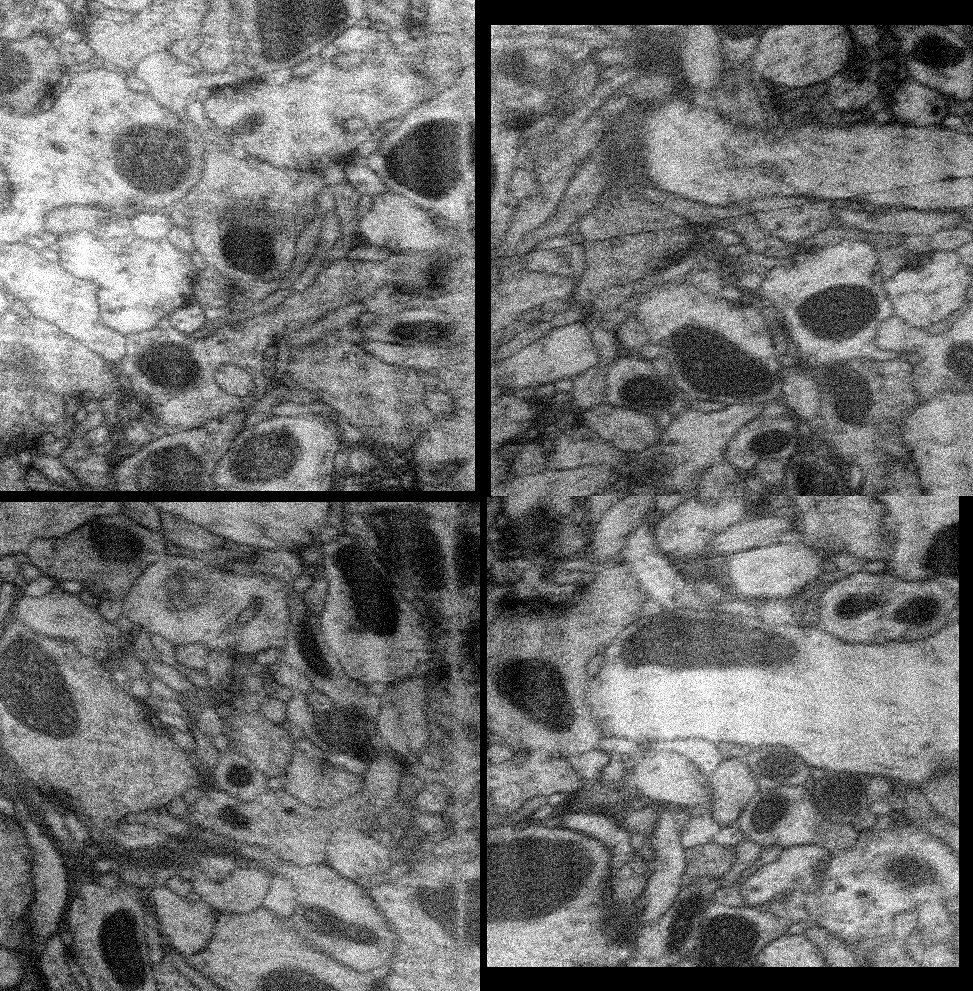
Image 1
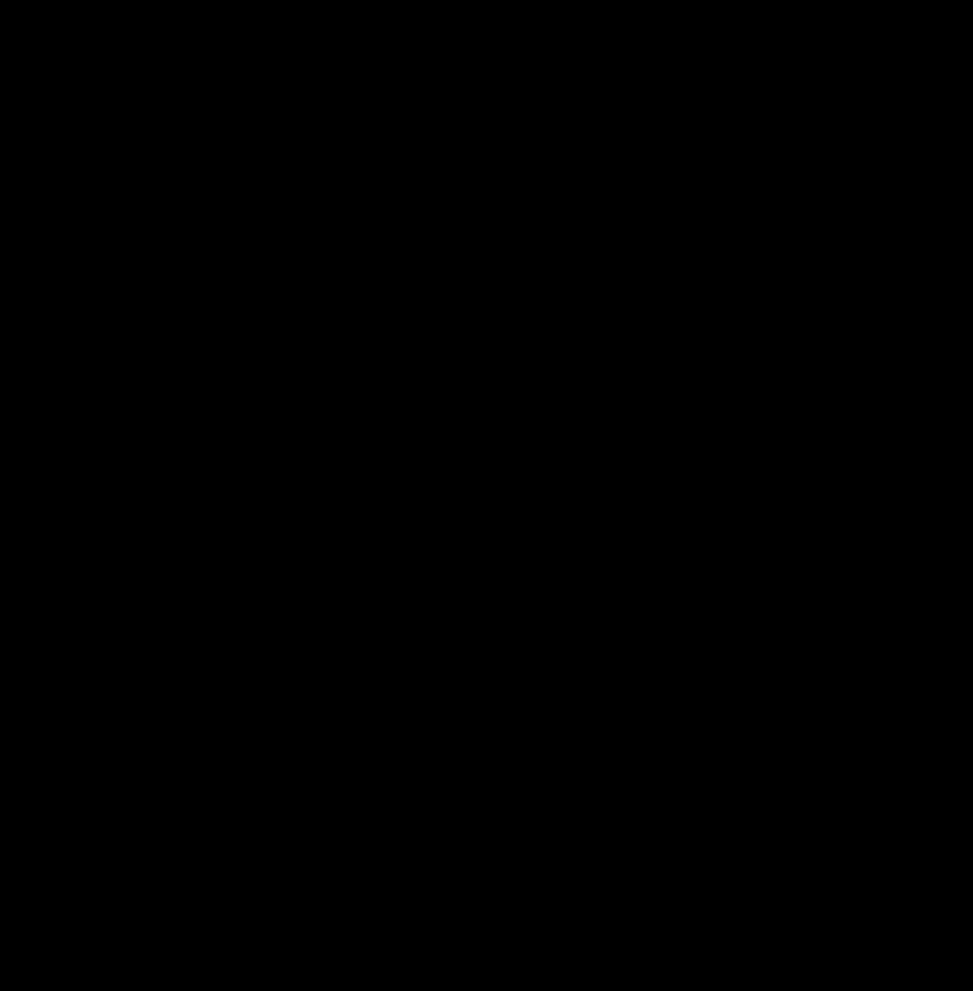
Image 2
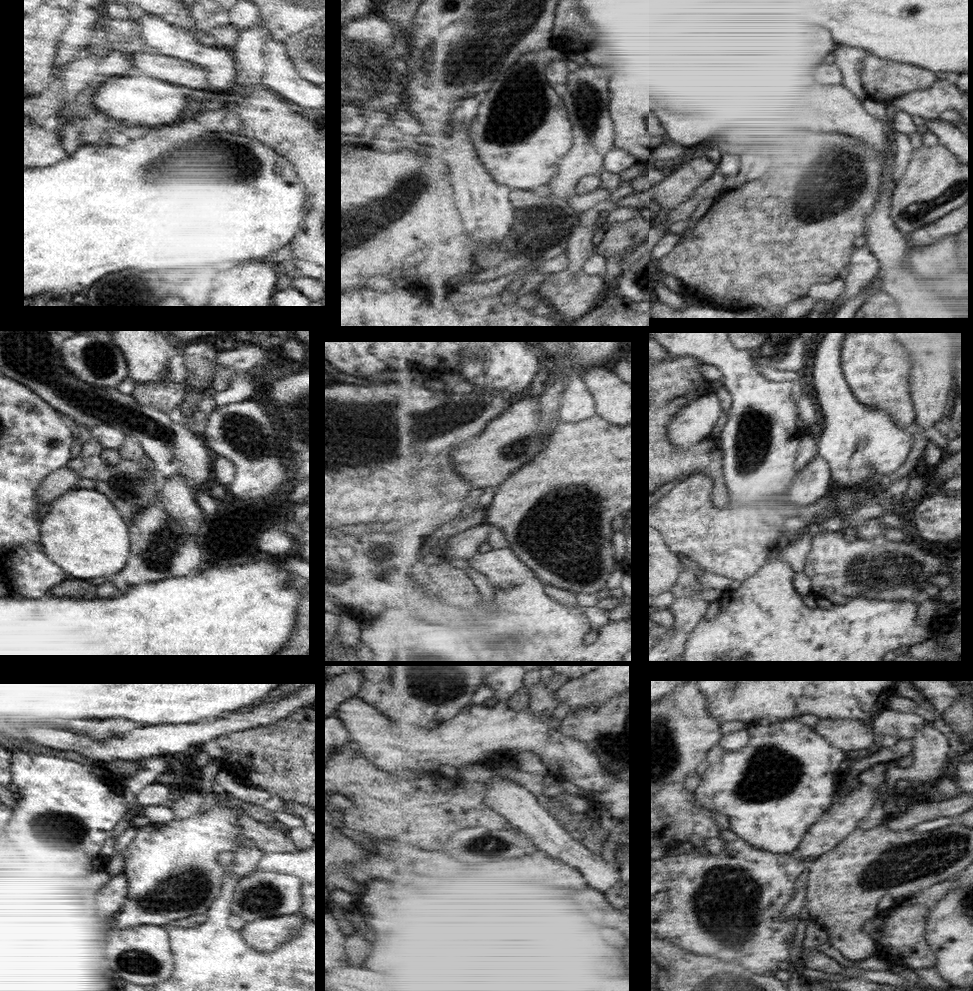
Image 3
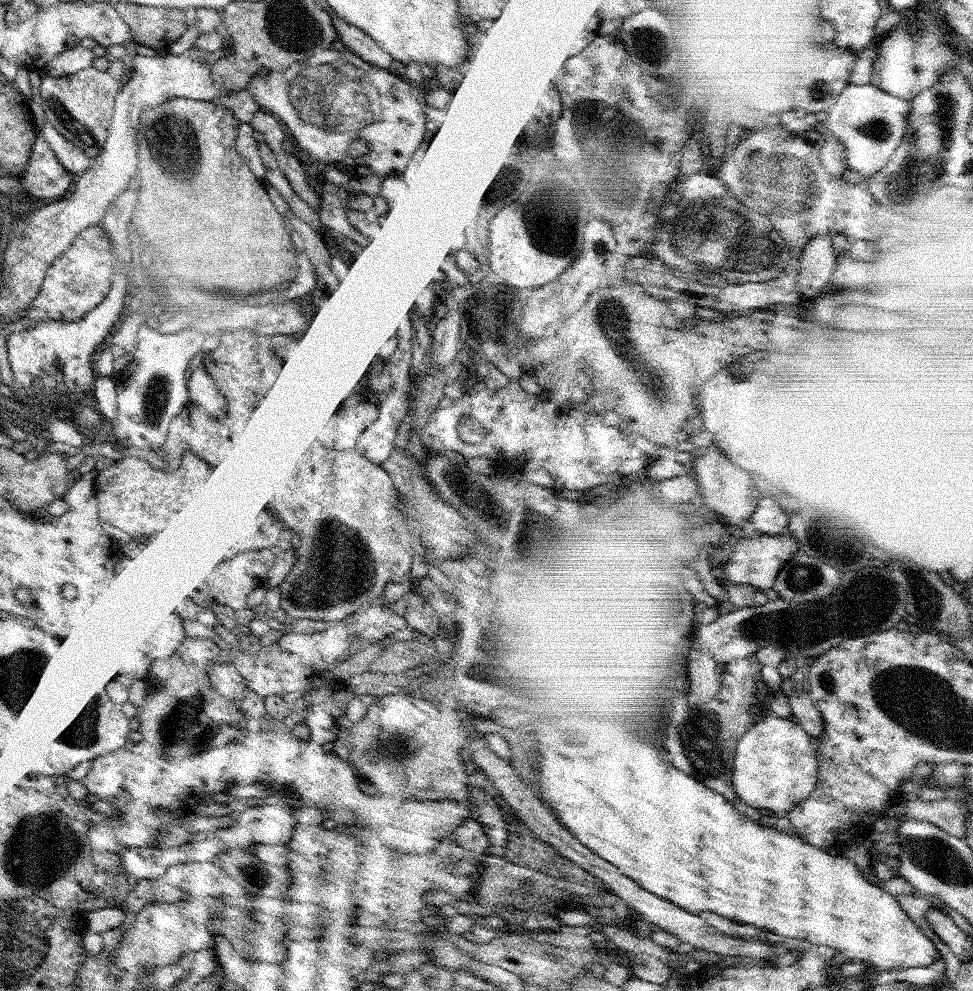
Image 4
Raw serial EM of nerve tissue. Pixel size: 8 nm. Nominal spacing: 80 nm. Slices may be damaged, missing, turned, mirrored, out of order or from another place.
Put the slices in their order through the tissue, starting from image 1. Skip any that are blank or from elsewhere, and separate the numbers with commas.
1, 3, 4

